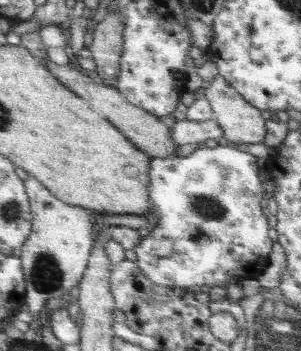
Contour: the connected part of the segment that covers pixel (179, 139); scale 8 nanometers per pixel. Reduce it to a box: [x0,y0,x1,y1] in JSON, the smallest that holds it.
[172,117,224,147]

